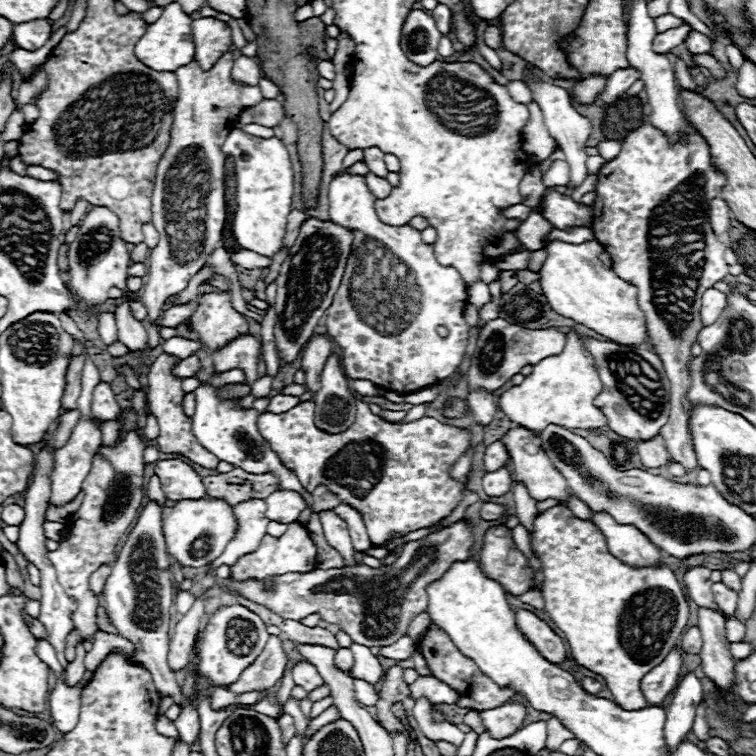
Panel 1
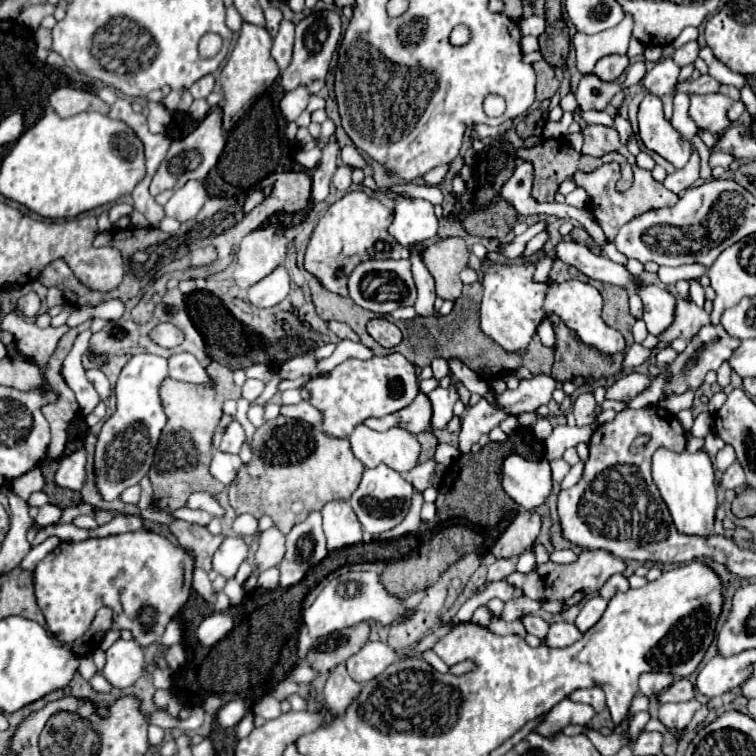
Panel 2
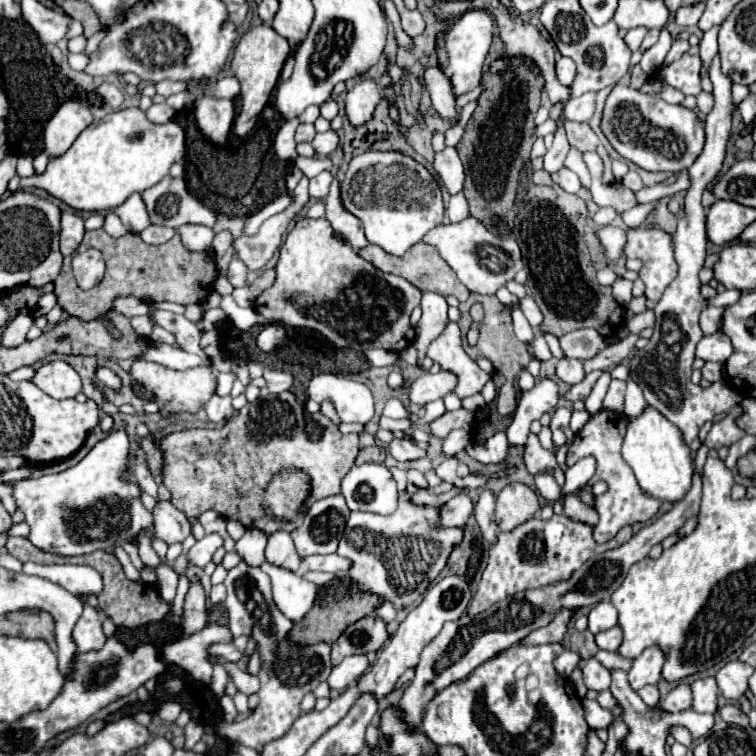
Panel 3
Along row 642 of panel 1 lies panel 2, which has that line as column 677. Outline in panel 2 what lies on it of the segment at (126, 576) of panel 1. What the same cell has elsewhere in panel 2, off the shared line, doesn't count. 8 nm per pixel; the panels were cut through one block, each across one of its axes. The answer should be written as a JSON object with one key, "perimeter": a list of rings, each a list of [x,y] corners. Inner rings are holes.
{"perimeter":[[[654,94],[644,96],[638,110],[638,124],[640,124],[640,138],[650,150],[658,152],[676,168],[682,168],[688,162],[692,154],[692,144],[684,140],[674,130],[674,126],[664,118],[662,100],[658,96]]]}

